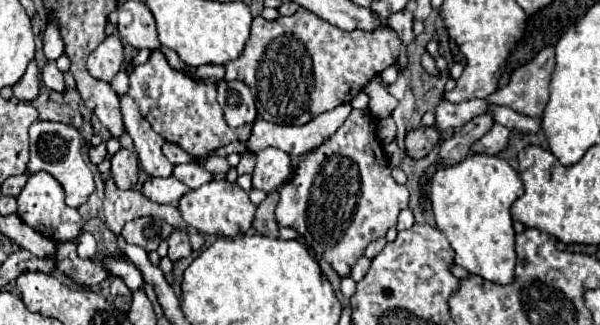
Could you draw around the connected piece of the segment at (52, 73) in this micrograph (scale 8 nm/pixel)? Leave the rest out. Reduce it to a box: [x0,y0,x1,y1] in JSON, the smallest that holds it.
[42,61,66,93]

